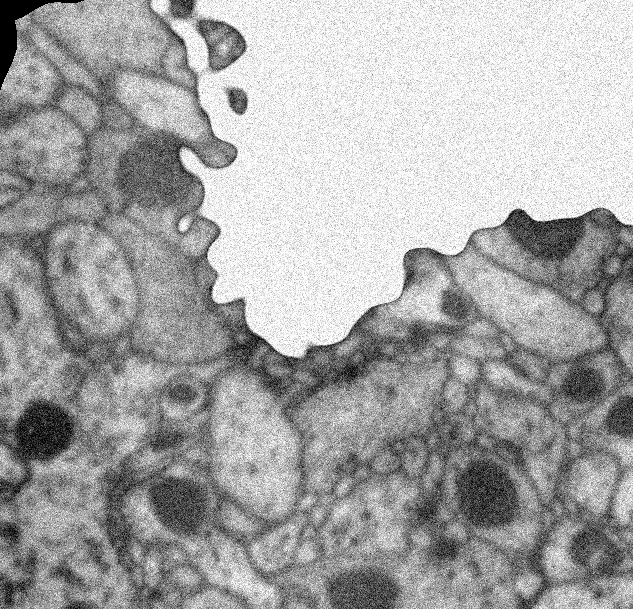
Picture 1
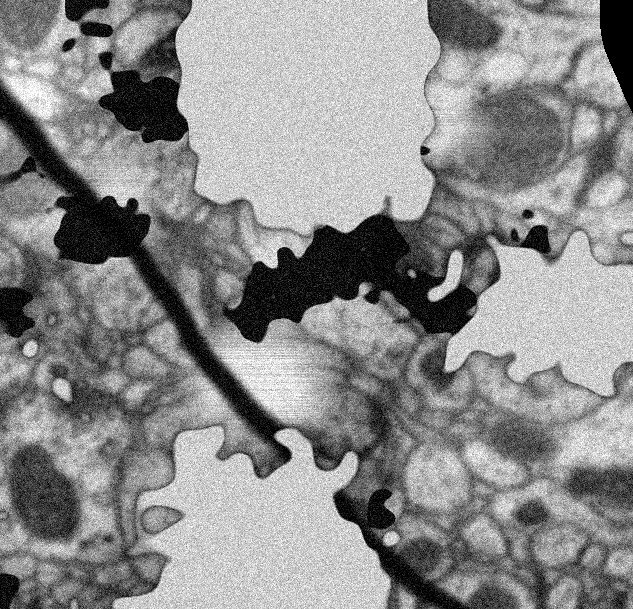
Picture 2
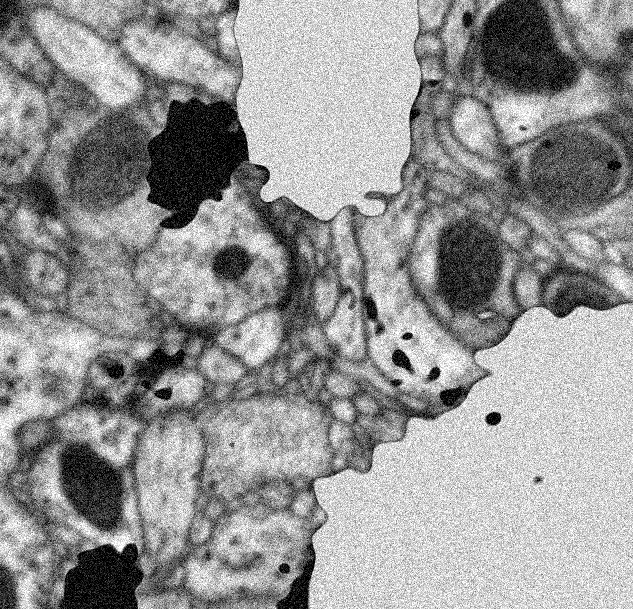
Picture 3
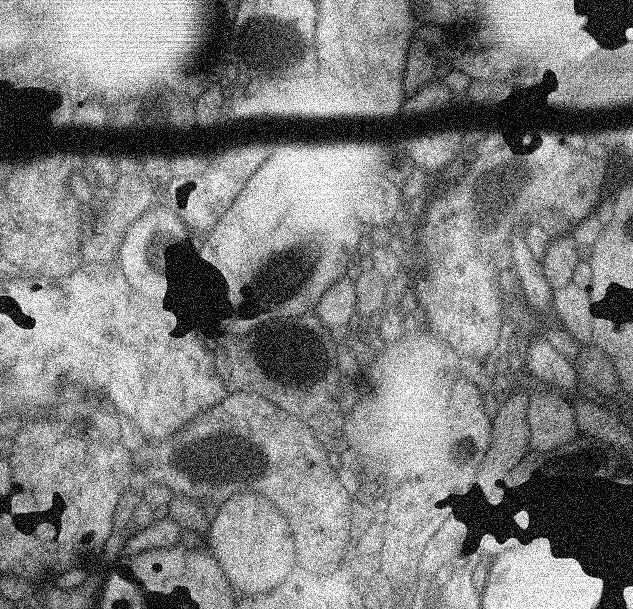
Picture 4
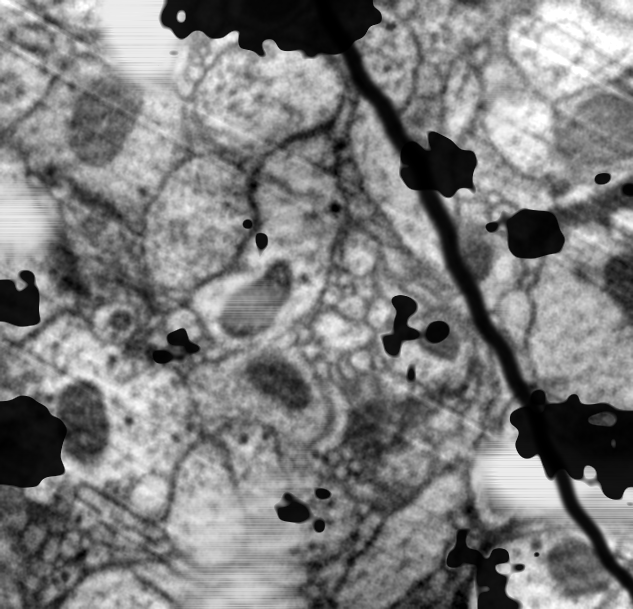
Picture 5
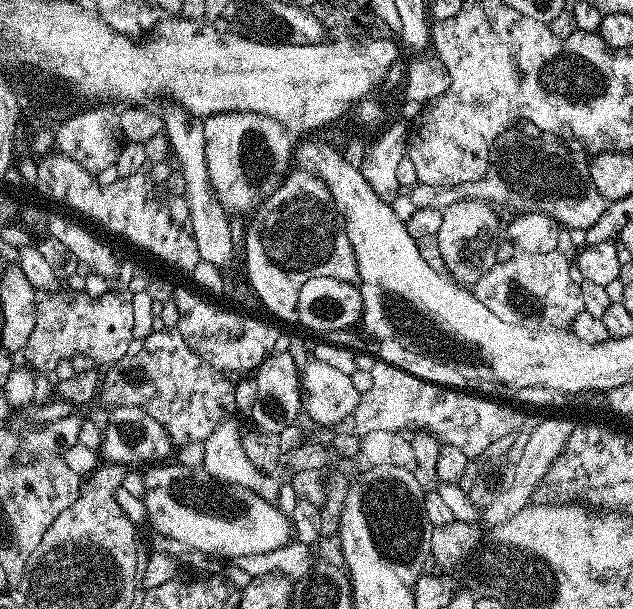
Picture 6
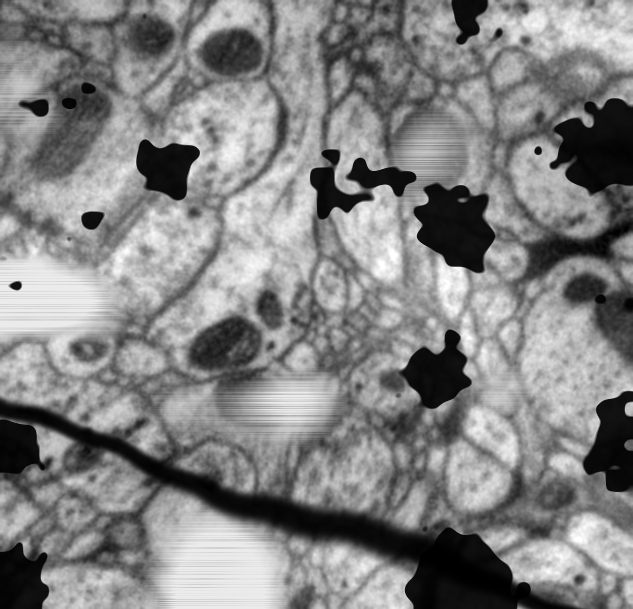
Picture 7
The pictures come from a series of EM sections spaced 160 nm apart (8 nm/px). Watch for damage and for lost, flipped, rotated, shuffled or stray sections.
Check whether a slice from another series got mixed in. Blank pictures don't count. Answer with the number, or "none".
6

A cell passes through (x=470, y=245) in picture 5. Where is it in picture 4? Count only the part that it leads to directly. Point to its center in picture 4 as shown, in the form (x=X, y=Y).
(x=559, y=263)

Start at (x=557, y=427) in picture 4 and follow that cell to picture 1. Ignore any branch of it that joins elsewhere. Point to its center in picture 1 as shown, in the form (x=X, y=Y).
(x=592, y=483)

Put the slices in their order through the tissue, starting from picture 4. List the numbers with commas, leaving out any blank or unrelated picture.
4, 7, 5, 2, 3, 1

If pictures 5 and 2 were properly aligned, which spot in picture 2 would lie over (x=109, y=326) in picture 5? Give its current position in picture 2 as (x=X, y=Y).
(x=49, y=374)

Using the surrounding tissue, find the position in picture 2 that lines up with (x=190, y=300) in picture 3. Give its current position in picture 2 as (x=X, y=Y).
(x=121, y=299)

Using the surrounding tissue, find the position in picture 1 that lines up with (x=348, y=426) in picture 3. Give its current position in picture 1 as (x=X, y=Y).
(x=462, y=381)

